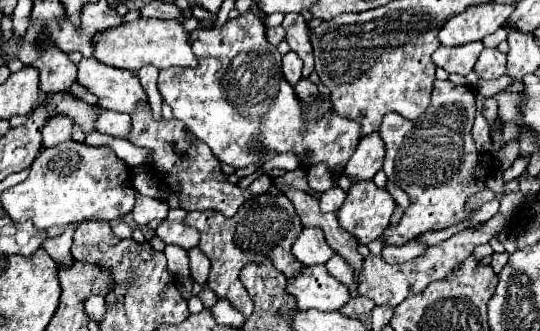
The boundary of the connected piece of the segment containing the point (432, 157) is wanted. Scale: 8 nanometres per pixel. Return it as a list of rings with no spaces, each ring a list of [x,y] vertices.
[[[436,80],[434,82],[432,102],[430,102],[426,114],[422,114],[422,118],[418,118],[418,122],[410,122],[394,112],[386,114],[386,118],[382,120],[382,126],[378,130],[380,138],[386,144],[386,156],[384,156],[382,170],[388,176],[388,180],[394,182],[396,186],[400,186],[410,198],[410,206],[404,210],[404,216],[400,218],[400,222],[390,224],[382,232],[382,238],[388,246],[402,246],[402,244],[418,238],[420,234],[424,234],[428,230],[444,230],[456,222],[462,222],[470,214],[464,208],[466,200],[470,196],[474,196],[478,190],[486,188],[486,180],[494,172],[492,156],[486,152],[478,152],[474,146],[472,134],[470,134],[474,118],[476,118],[474,92],[468,86],[458,86],[458,84],[452,84],[450,80]]]

